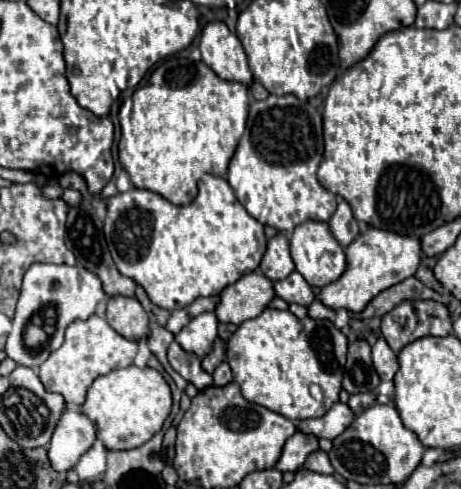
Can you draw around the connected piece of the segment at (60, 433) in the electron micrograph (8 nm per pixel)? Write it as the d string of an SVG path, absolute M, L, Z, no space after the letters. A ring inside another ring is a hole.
M66 409L52 435L48 457L56 471L72 469L96 439L94 423L78 409Z

